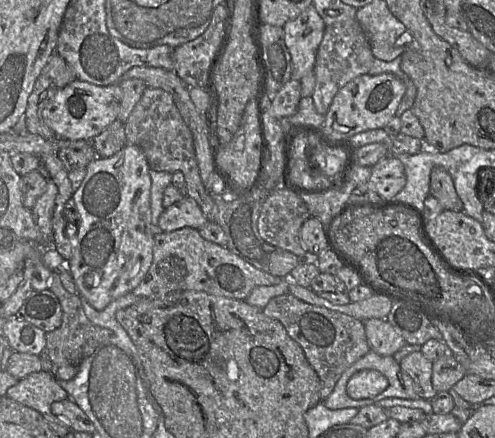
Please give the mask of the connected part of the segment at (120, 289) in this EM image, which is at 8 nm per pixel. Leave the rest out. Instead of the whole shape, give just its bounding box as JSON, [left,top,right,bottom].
[67,145,154,310]

